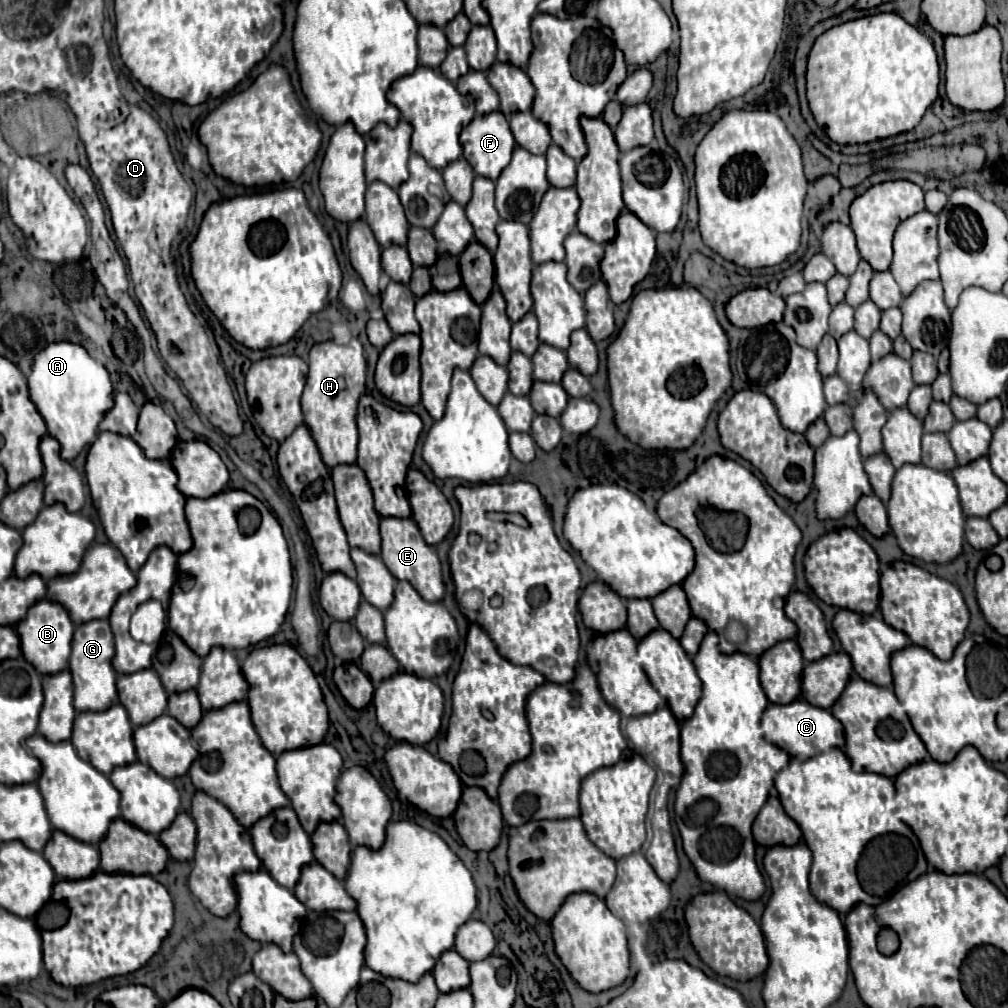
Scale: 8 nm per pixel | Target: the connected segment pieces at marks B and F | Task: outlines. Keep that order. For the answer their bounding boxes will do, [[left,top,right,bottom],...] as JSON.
[[17,599,73,673],[461,111,515,179]]

